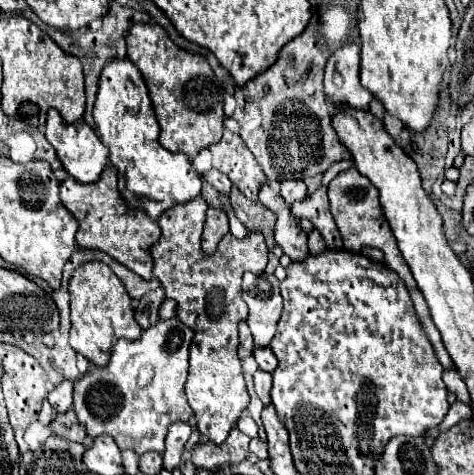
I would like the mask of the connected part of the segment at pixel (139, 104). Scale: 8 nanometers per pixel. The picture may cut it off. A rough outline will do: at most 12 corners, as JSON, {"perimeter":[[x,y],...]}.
{"perimeter":[[141,72],[99,78],[93,118],[119,194],[157,220],[199,196],[185,154],[159,144]]}

